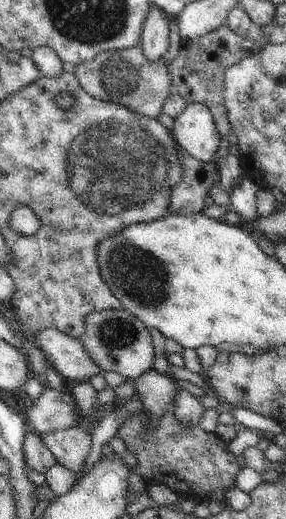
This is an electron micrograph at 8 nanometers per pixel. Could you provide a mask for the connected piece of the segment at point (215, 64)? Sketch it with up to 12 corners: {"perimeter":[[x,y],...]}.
{"perimeter":[[227,28],[195,38],[168,65],[171,92],[227,120],[225,70],[269,43]]}

